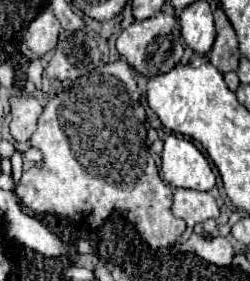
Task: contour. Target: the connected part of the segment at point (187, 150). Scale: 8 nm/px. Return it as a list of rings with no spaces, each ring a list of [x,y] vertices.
[[[168,135],[164,139],[162,177],[172,187],[196,191],[210,191],[216,183],[216,177],[206,157],[190,139],[182,135]]]

